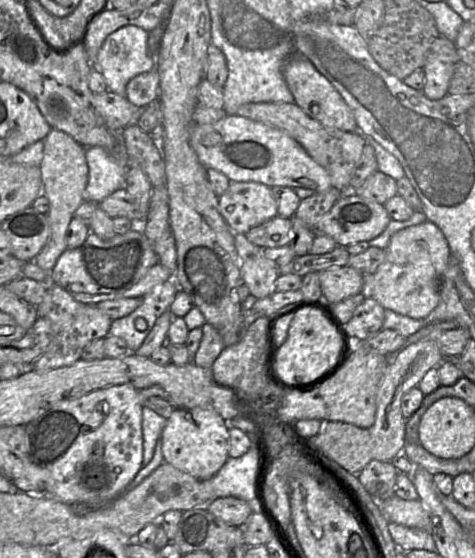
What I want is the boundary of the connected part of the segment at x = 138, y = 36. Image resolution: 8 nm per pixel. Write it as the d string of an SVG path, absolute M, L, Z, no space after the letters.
M126 25L111 33L93 61L107 84L108 90L126 97L126 86L135 76L156 67L156 57L149 48L149 32L135 25Z

